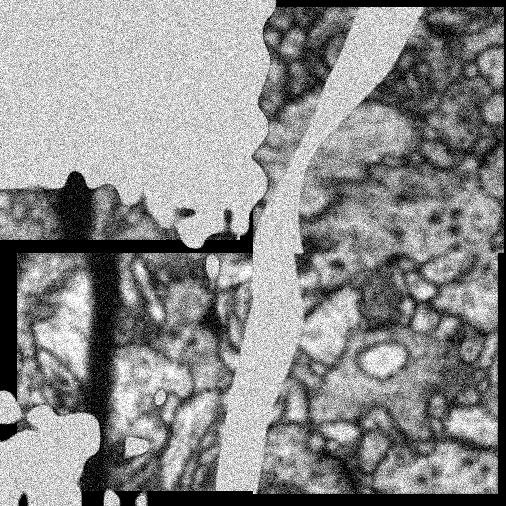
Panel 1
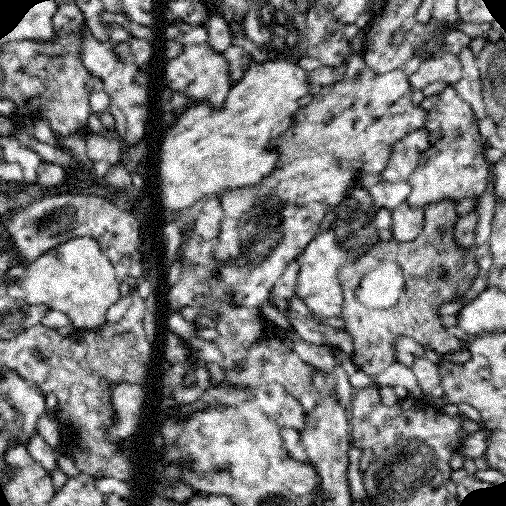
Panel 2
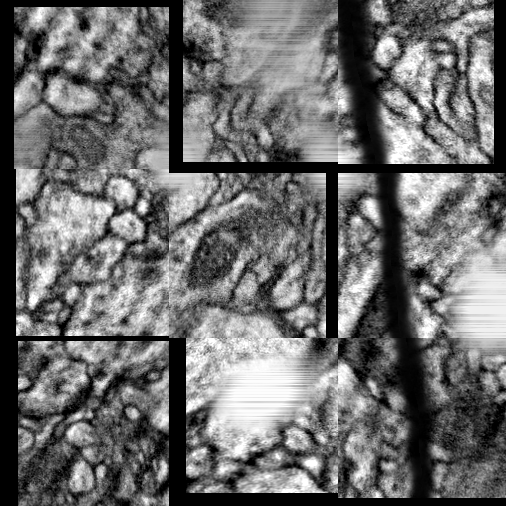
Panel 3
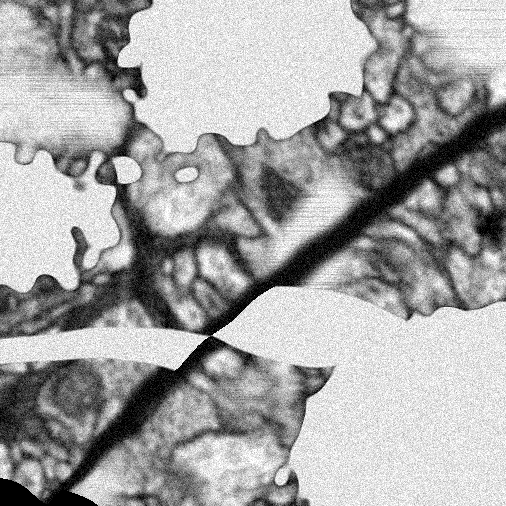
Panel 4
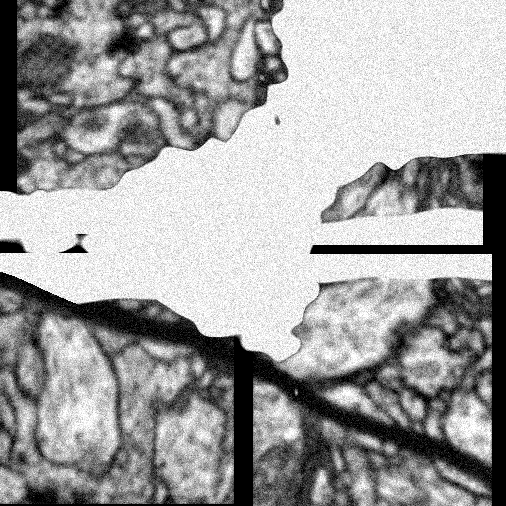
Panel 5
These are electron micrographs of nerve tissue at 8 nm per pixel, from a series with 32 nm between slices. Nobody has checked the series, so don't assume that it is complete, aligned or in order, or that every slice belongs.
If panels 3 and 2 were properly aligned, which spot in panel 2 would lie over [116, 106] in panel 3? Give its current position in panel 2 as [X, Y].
[442, 329]

